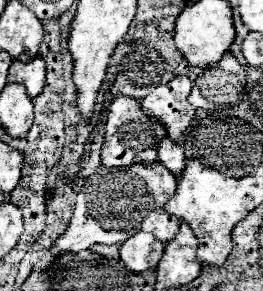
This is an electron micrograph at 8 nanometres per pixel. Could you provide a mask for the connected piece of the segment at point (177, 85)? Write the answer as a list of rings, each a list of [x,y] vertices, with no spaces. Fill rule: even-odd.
[[[174,76],[168,84],[164,86],[156,86],[140,104],[142,104],[142,110],[148,114],[148,116],[154,116],[164,128],[166,128],[166,134],[170,140],[174,142],[182,142],[182,136],[184,132],[188,130],[188,126],[196,120],[196,108],[186,100],[188,94],[192,90],[192,84],[190,84],[190,78],[188,76]]]

